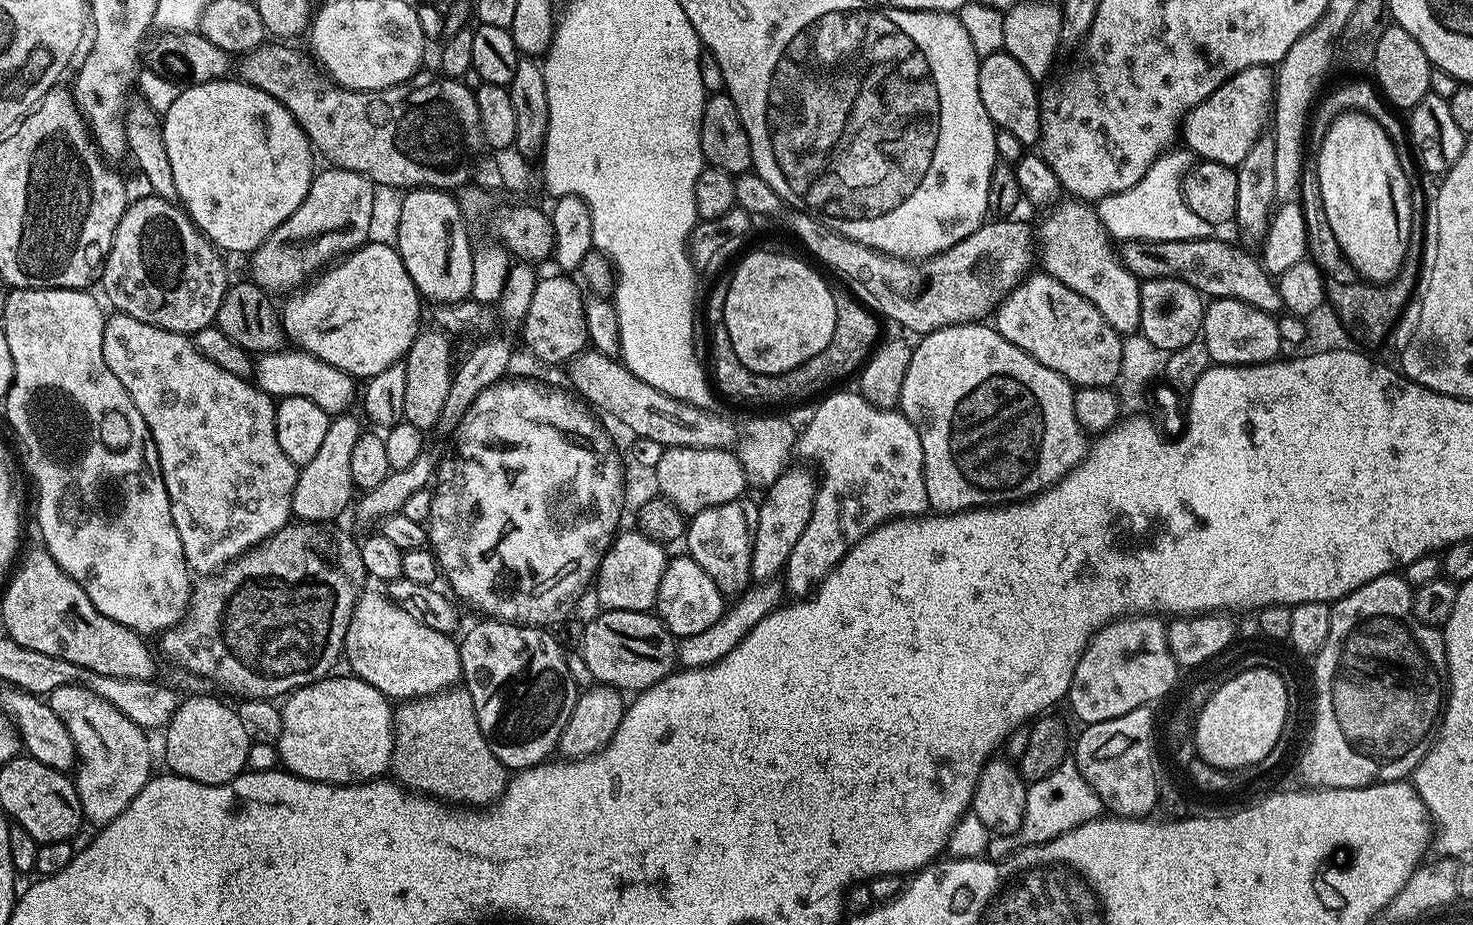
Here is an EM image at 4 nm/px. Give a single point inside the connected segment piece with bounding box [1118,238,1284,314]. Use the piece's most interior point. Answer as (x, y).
(1218, 270)

